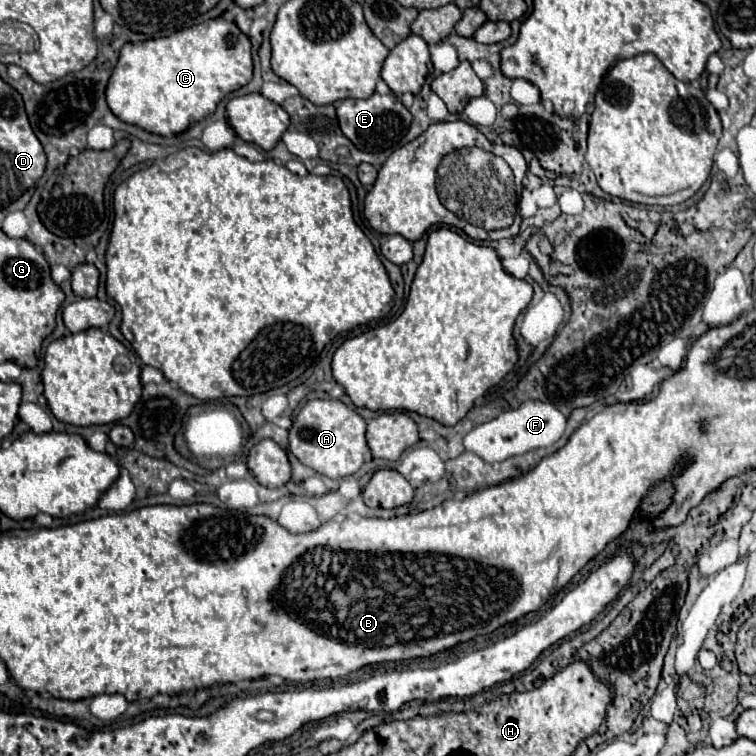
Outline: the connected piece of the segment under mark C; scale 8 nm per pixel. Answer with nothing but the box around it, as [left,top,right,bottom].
[106,17,252,137]

